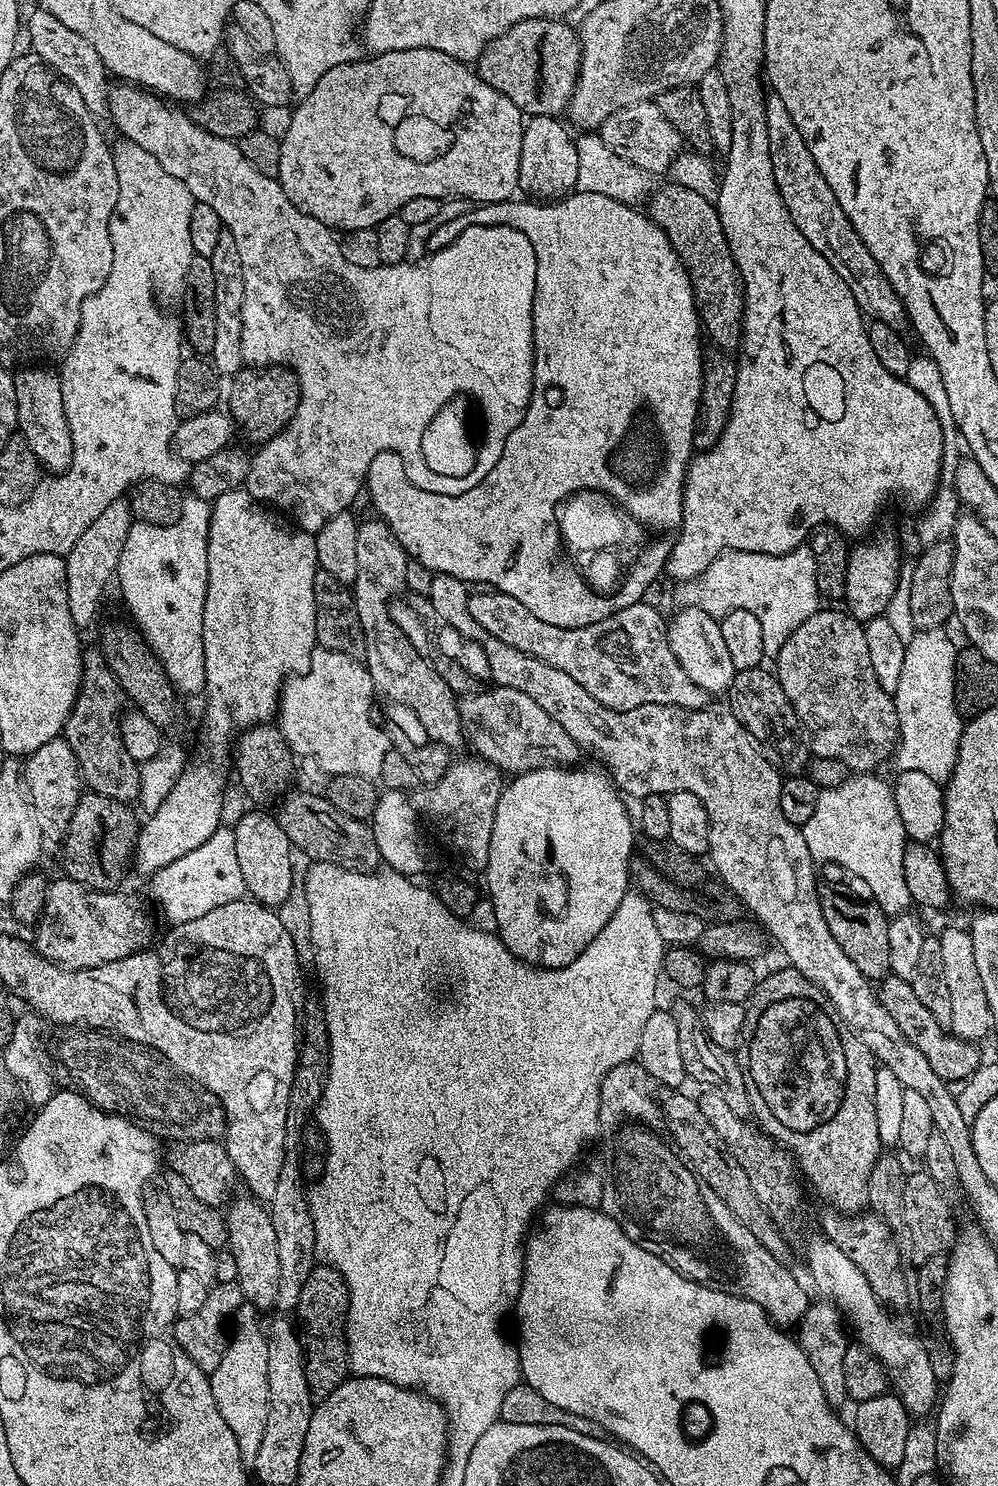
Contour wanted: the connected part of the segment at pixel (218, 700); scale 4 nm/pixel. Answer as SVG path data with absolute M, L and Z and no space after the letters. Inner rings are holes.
M244 488L230 490L230 494L222 494L210 504L210 526L208 527L208 545L206 546L206 610L202 610L202 648L204 650L204 665L206 666L206 682L202 693L204 700L204 729L200 732L200 760L196 760L185 767L184 772L174 784L174 790L166 794L166 802L158 806L156 812L151 813L140 825L140 833L136 836L136 850L134 853L134 868L145 878L151 877L162 868L171 868L183 856L196 852L220 828L220 815L224 812L224 783L230 780L230 753L234 748L234 741L241 732L253 728L256 724L267 724L277 715L280 698L286 687L286 681L308 669L312 661L312 654L316 651L316 607L314 606L314 574L318 570L316 562L316 537L313 533L304 532L295 524L289 522L281 513L273 510L269 505L261 504Z

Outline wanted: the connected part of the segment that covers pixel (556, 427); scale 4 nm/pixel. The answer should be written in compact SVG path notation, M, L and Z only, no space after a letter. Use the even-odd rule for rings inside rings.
M579 190L555 201L555 202L529 202L524 198L513 198L511 200L503 200L497 204L482 204L479 206L472 206L467 210L461 211L454 218L450 218L450 222L439 222L433 227L430 238L428 239L428 252L437 252L442 250L446 246L450 246L450 242L454 242L454 238L458 238L458 234L462 234L462 230L470 230L470 226L494 226L495 224L505 224L510 226L514 230L522 230L522 234L526 234L526 238L530 238L530 246L534 246L534 258L536 259L536 281L534 282L534 306L532 307L532 325L534 326L534 378L532 379L532 397L530 401L534 403L534 410L529 411L525 409L524 420L518 427L512 431L510 438L506 438L506 446L502 450L500 455L500 461L494 466L494 470L490 470L490 474L486 478L482 478L482 482L478 482L478 486L468 489L466 493L466 499L464 500L444 500L443 498L436 498L431 500L425 498L424 492L408 492L406 491L406 485L402 482L402 474L400 473L400 460L396 460L398 454L389 458L384 452L379 452L378 455L370 462L370 470L368 471L368 479L366 481L366 496L372 499L372 504L376 507L375 515L381 520L385 520L386 523L391 526L394 538L398 540L400 545L408 553L409 557L413 561L421 564L422 567L426 567L433 574L441 572L442 574L450 574L454 578L465 581L467 583L474 582L490 582L491 585L496 586L498 592L505 592L510 594L510 598L518 598L518 602L522 602L522 606L526 606L526 610L530 610L530 614L534 614L534 618L542 618L542 622L550 622L550 626L558 626L559 628L581 628L582 626L590 626L594 622L602 622L602 618L610 618L610 614L614 614L618 610L626 610L626 606L634 606L641 603L645 599L644 596L648 592L648 587L655 582L659 576L662 576L664 572L664 564L668 561L668 555L672 549L670 543L670 537L673 534L679 533L682 527L682 521L684 518L684 479L686 478L686 470L688 469L688 463L691 462L694 455L694 449L692 443L694 442L694 434L696 433L696 421L700 415L700 395L702 394L702 382L704 381L704 362L706 359L705 353L700 353L700 336L702 340L702 325L700 322L700 316L696 313L696 299L692 293L692 287L690 286L690 278L686 274L686 270L682 266L682 262L678 258L678 254L670 242L666 238L666 234L656 223L650 219L639 207L623 204L622 202L614 202L614 198L606 198L606 194L590 194L589 192L581 192ZM584 491L588 492L609 492L618 503L624 504L624 508L629 512L628 524L634 530L634 540L628 542L624 540L621 542L614 542L614 544L603 544L592 548L578 548L578 546L567 545L566 538L564 536L554 536L560 541L560 552L567 552L567 554L584 554L584 565L586 566L586 582L580 584L580 580L576 580L576 576L572 576L572 572L568 572L568 568L564 568L564 564L560 564L557 560L557 553L554 550L554 546L551 543L550 536L555 535L556 524L560 524L560 518L558 518L558 510L560 510L560 503L563 500L575 497L577 494L584 494Z

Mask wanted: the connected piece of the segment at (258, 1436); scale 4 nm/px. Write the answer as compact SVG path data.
M241 1304L234 1317L234 1327L230 1332L228 1348L222 1354L222 1362L218 1362L218 1370L210 1373L214 1402L218 1402L218 1410L222 1418L226 1418L226 1426L230 1426L234 1439L238 1441L238 1454L242 1454L248 1466L255 1465L258 1458L268 1413L266 1366L258 1362L266 1344L266 1332L262 1324L260 1328L260 1320L256 1316L259 1316L257 1309L251 1304Z

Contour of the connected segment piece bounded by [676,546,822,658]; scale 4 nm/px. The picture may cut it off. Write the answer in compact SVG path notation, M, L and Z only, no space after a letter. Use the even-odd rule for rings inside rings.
M801 546L790 550L781 556L774 554L758 554L757 552L723 552L700 576L692 580L683 581L676 592L677 605L686 608L706 610L706 614L717 618L730 614L734 610L750 610L754 618L762 625L762 646L765 657L775 658L782 650L786 638L815 614L822 604L822 597L818 590L818 582L814 578L814 554L811 547Z

